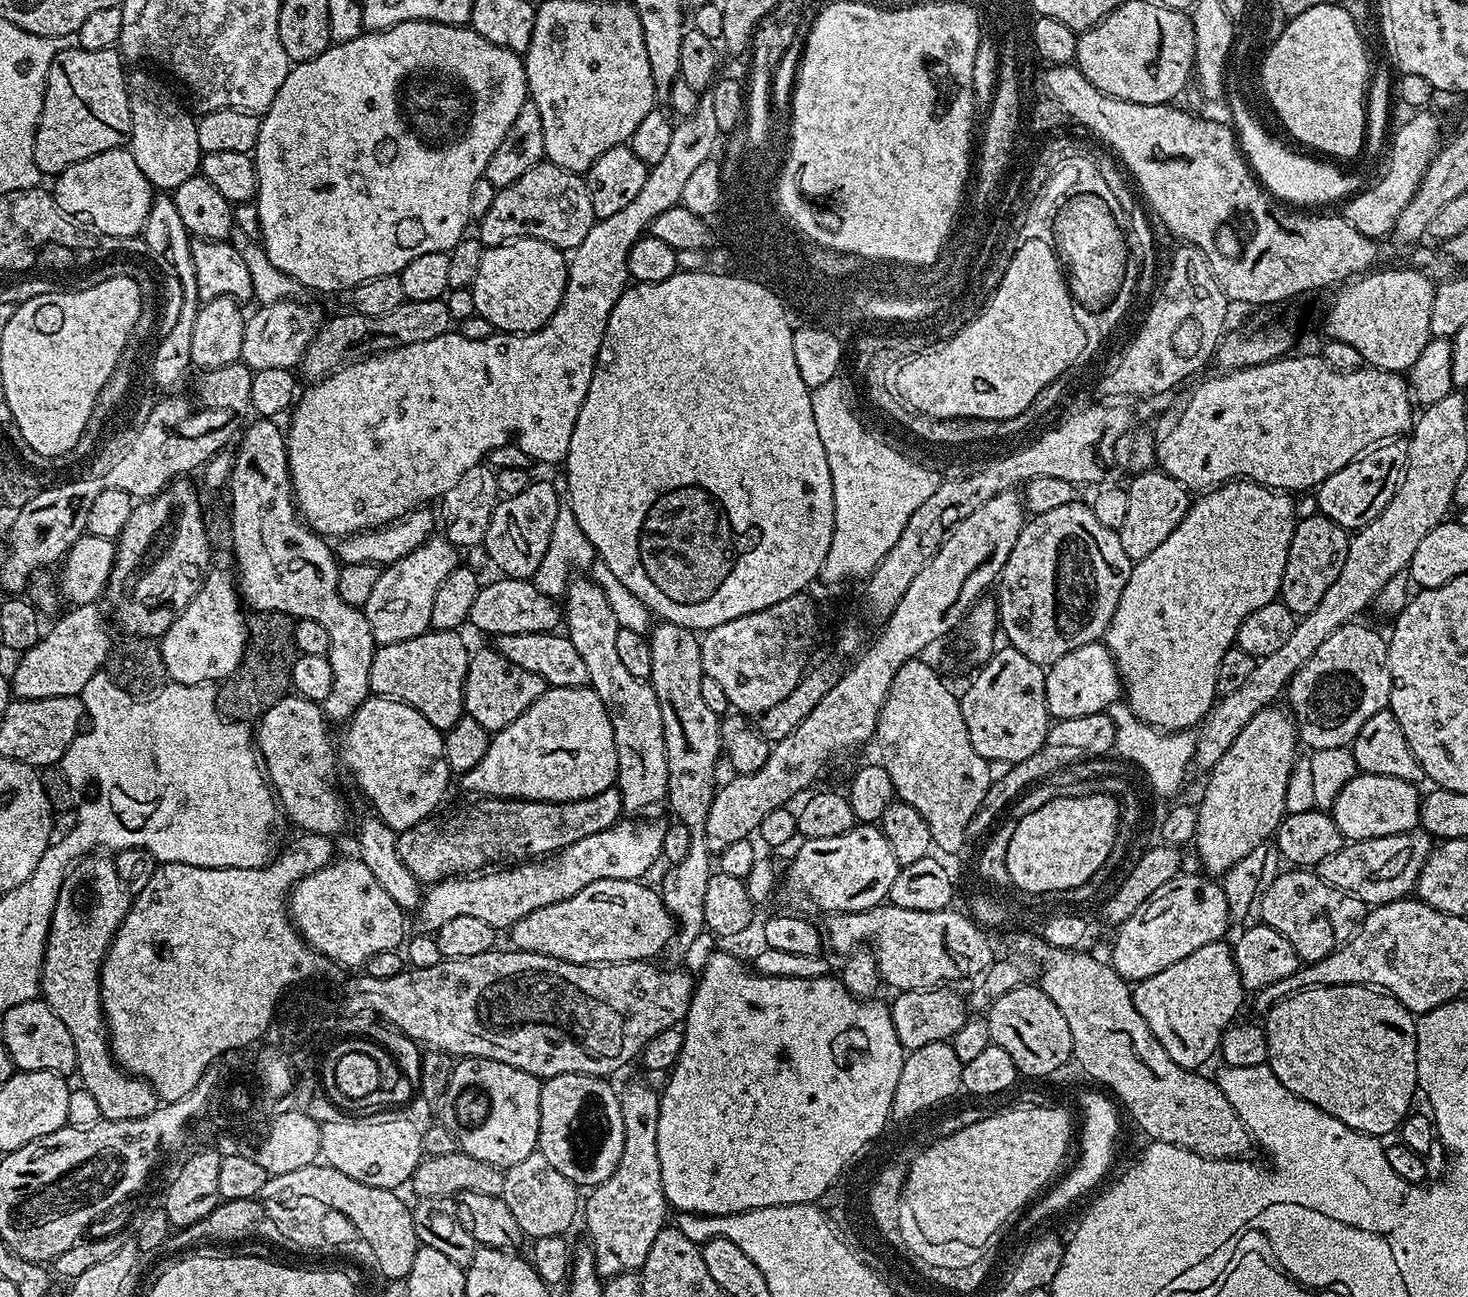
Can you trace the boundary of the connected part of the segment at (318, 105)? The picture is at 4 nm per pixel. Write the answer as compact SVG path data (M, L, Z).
M415 20L414 22L402 22L393 28L384 28L380 32L366 30L358 38L354 38L350 42L333 43L322 54L318 54L318 58L301 60L295 66L289 67L286 82L282 82L282 90L278 90L274 102L268 107L268 111L263 113L260 129L258 130L258 142L254 149L256 173L258 174L258 186L256 187L254 203L260 219L260 240L264 245L264 252L270 258L270 262L274 262L274 266L278 270L282 270L291 280L295 280L297 285L304 287L305 284L306 287L313 288L316 292L345 291L344 293L347 293L349 290L358 287L364 280L399 274L407 264L414 262L414 258L422 258L422 254L430 254L431 252L448 253L459 240L465 239L467 232L464 231L467 230L468 224L470 225L470 194L474 190L474 182L482 179L486 166L490 162L490 154L494 154L494 150L498 150L502 138L506 138L506 130L510 130L514 118L518 118L522 106L529 99L528 79L526 78L521 53L511 52L502 46L494 46L494 42L486 42L486 38L482 38L482 34L478 34L472 27L459 24L439 24L429 20Z

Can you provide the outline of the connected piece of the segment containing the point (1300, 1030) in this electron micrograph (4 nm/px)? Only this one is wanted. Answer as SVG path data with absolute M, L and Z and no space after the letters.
M1363 984L1303 988L1301 992L1293 992L1291 996L1273 1004L1271 1008L1267 1009L1266 1016L1268 1016L1268 1021L1263 1021L1262 1027L1268 1043L1267 1065L1271 1068L1274 1078L1278 1078L1278 1082L1282 1082L1282 1086L1286 1086L1286 1090L1290 1090L1298 1098L1302 1098L1306 1102L1316 1104L1322 1110L1326 1110L1326 1114L1338 1118L1338 1122L1346 1122L1346 1126L1350 1126L1355 1132L1364 1132L1367 1136L1384 1138L1387 1132L1395 1133L1399 1129L1404 1117L1409 1115L1410 1109L1413 1107L1413 1105L1411 1106L1412 1095L1417 1095L1418 1092L1416 1078L1417 1017L1409 1012L1408 1009L1403 1008L1393 996L1389 996L1383 990L1377 990Z

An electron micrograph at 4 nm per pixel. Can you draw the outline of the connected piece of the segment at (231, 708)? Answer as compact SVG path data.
M279 610L256 612L253 617L248 620L248 648L242 662L234 674L219 685L216 694L216 707L229 720L255 721L290 692L292 667L298 655L293 617Z

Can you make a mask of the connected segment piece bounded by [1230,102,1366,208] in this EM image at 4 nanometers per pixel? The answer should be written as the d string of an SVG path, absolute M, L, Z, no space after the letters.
M1236 102L1230 108L1233 129L1240 143L1241 152L1246 156L1257 180L1276 199L1299 208L1315 208L1322 204L1339 203L1349 199L1363 189L1363 176L1358 172L1344 170L1333 161L1310 154L1298 157L1287 152L1282 142L1275 141L1271 132L1262 130L1255 120L1252 120L1250 110L1242 102Z

